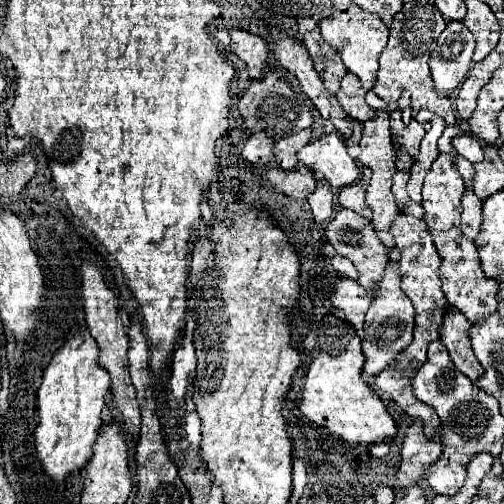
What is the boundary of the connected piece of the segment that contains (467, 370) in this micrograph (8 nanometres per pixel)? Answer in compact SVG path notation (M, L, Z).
M449 310L443 318L441 340L449 348L453 364L465 376L469 376L471 382L477 382L479 376L483 376L483 368L481 368L481 364L475 358L473 348L471 348L471 338L469 338L469 328L471 326L473 324L461 312Z

